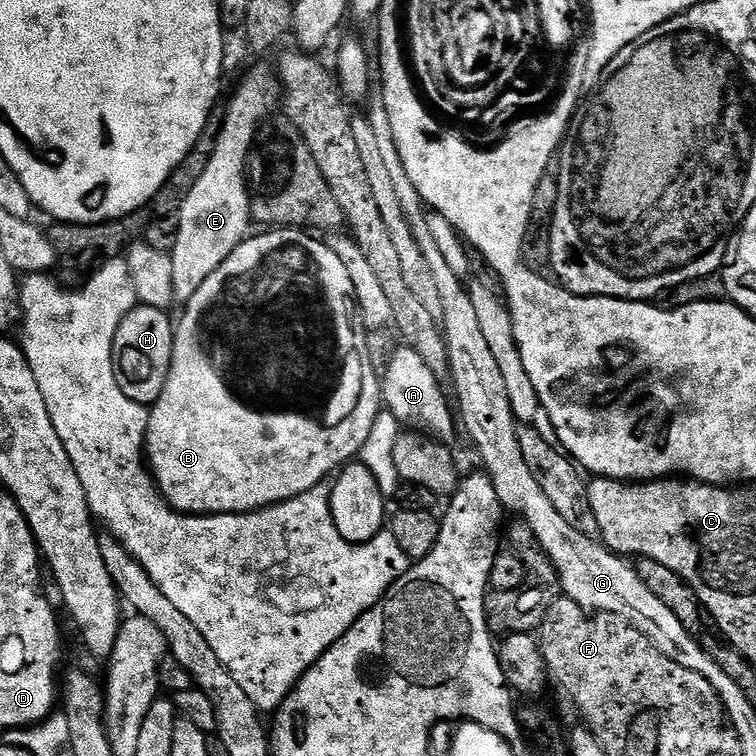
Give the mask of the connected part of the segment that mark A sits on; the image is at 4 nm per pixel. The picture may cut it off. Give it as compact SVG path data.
M411 350L396 352L388 369L382 372L382 404L385 409L393 412L394 418L399 420L405 429L415 430L427 434L440 442L452 442L458 432L458 424L454 419L454 412L448 409L448 400L440 389L441 381L418 358L418 354Z

